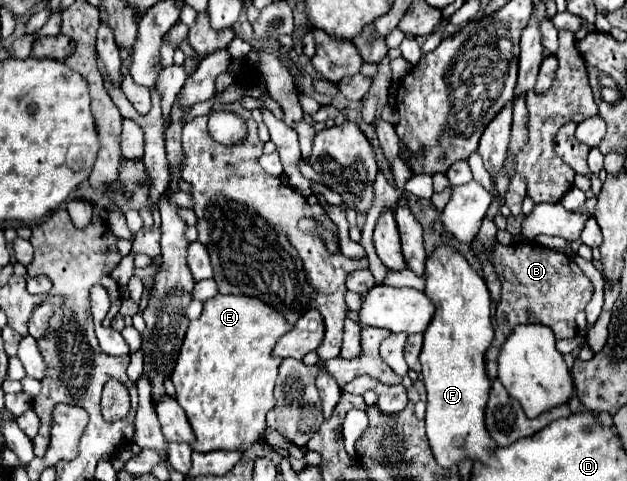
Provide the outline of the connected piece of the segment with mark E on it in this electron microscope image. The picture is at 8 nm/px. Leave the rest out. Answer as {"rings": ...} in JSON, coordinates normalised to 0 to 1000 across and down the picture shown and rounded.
{"rings":[[[343,613],[327,630],[321,659],[301,672],[273,792],[282,809],[282,838],[298,859],[298,871],[314,909],[314,917],[305,925],[308,938],[330,942],[346,933],[397,933],[407,917],[416,913],[419,892],[426,888],[423,863],[439,842],[435,805],[442,792],[445,759],[451,751],[435,742],[432,730],[442,705],[464,680],[467,676],[461,676],[432,634],[391,613]]]}

